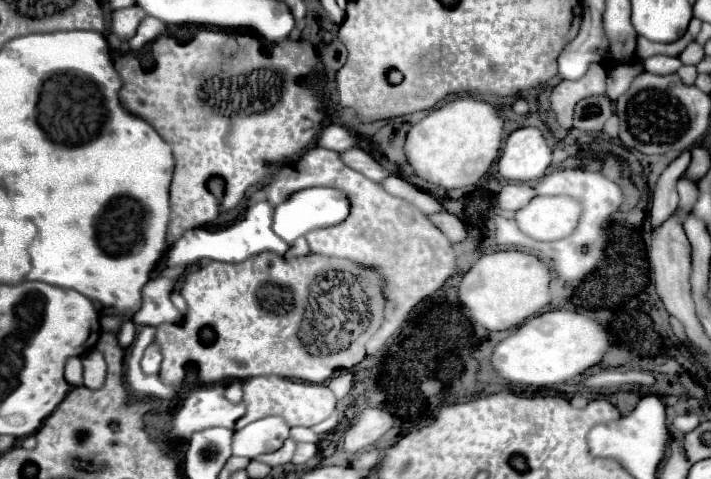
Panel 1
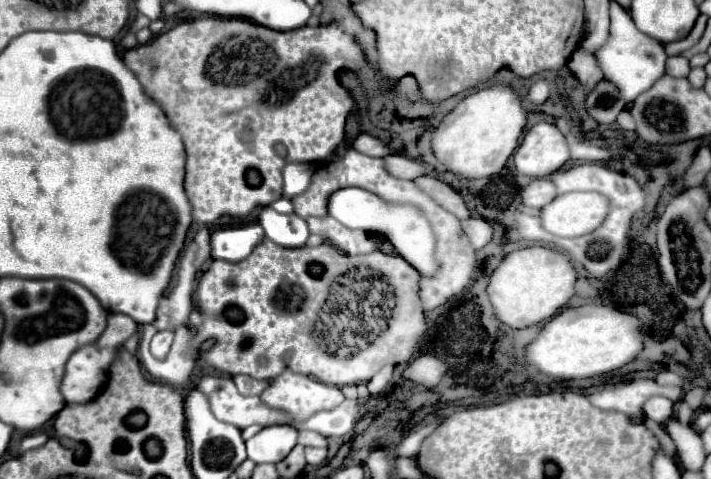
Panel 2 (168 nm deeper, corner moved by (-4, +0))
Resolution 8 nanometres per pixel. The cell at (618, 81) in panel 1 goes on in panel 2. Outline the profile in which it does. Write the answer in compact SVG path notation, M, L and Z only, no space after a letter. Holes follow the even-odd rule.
M613 1L611 3L611 35L609 35L609 41L597 51L595 59L599 61L605 79L613 81L619 87L621 97L627 103L631 103L637 95L649 89L665 73L667 55L663 51L663 45L657 39L645 33L639 33L637 27L633 25L633 19L627 15L627 11L619 3Z

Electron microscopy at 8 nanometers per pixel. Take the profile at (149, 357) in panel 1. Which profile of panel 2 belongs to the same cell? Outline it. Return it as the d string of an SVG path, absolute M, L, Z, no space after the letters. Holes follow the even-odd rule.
M157 331L151 341L151 353L159 359L165 357L171 349L171 343L173 343L173 331Z

